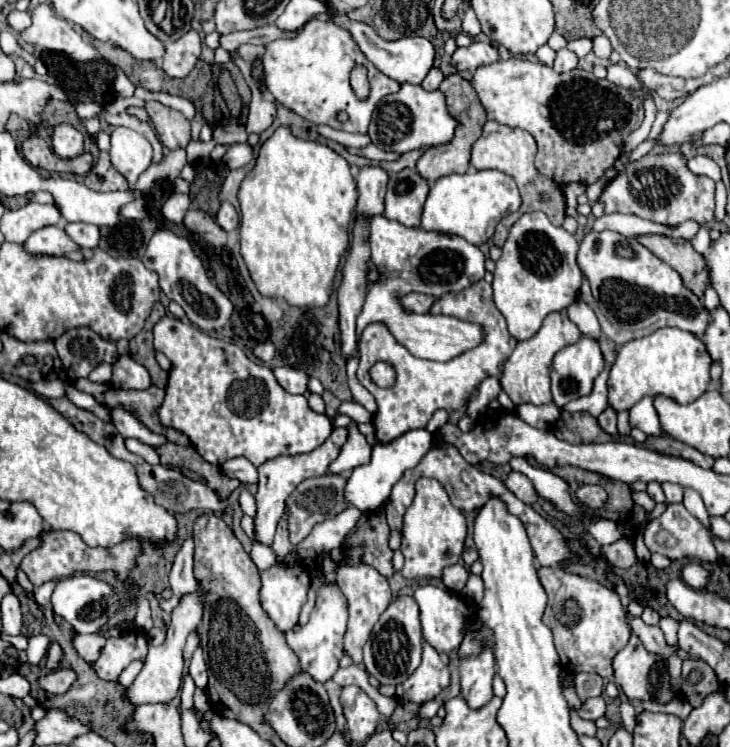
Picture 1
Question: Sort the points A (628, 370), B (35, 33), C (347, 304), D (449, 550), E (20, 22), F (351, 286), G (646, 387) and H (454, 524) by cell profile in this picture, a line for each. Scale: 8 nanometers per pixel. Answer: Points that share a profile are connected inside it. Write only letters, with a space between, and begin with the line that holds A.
A G
B
C F
D H
E

